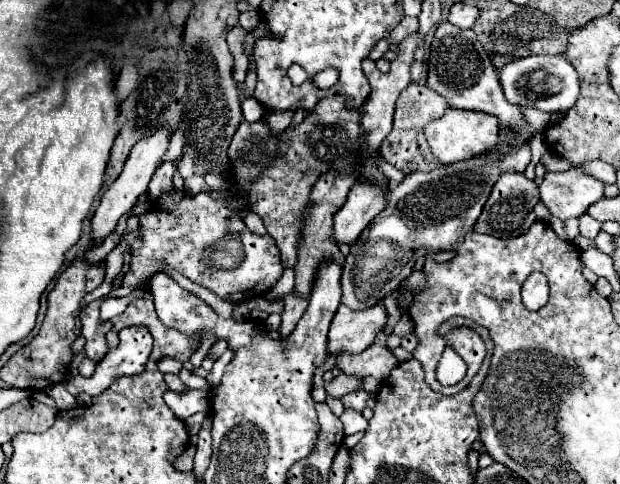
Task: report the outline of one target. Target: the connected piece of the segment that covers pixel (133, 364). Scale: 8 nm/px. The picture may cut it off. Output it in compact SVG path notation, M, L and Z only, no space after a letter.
M132 325L128 329L122 329L118 335L120 335L120 345L112 353L108 353L102 359L102 363L98 363L98 367L96 367L96 371L94 371L94 375L90 379L84 379L80 375L78 377L66 377L64 379L64 387L72 395L78 395L80 391L84 391L84 393L88 393L88 395L94 397L94 395L102 393L104 389L108 389L110 383L114 383L114 379L118 379L122 375L138 375L138 373L144 371L146 361L148 361L148 355L152 351L152 335L150 335L150 331L144 331L142 325L138 325L138 327Z

